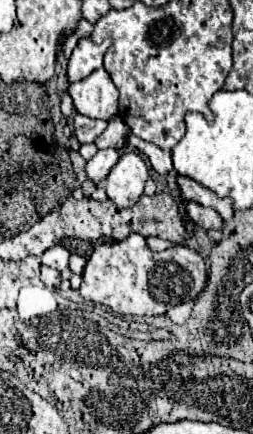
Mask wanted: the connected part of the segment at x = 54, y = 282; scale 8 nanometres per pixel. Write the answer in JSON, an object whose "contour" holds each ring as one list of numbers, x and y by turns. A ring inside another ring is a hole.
{"contour":[[42,266,42,274,40,274,40,280,48,286,48,288,58,288,60,286,60,272,54,270,54,268,48,268,48,266]]}

